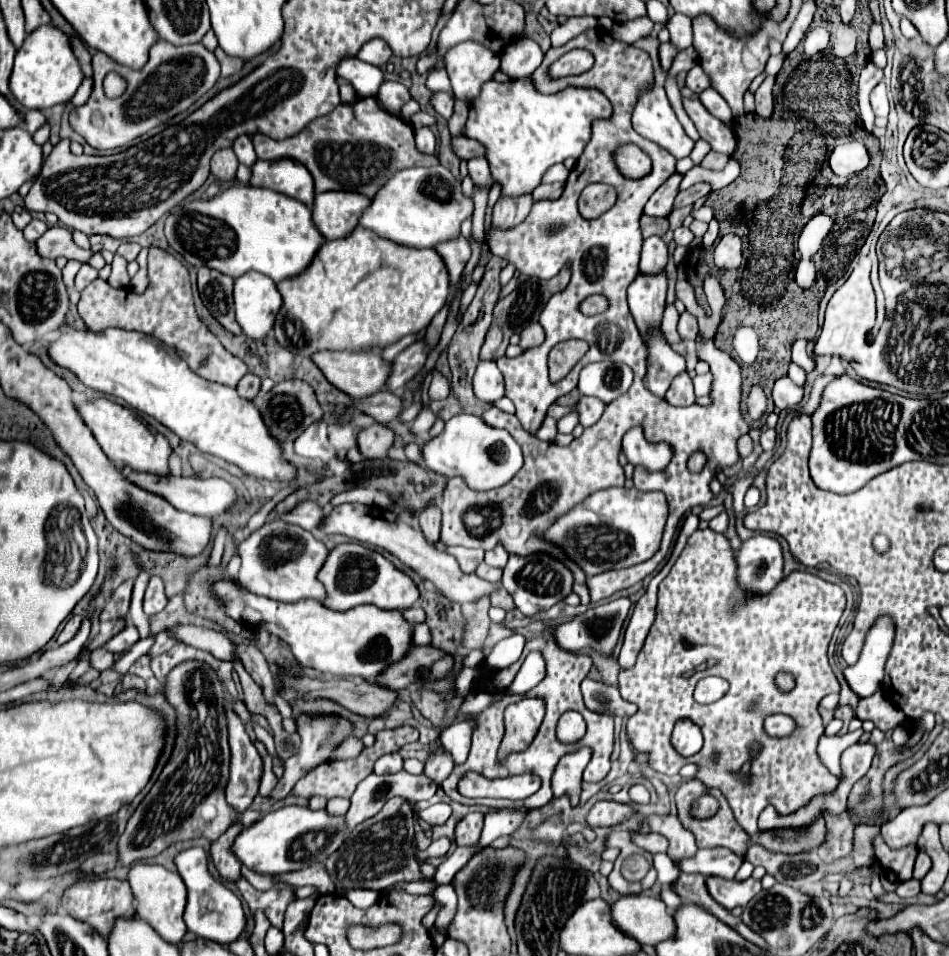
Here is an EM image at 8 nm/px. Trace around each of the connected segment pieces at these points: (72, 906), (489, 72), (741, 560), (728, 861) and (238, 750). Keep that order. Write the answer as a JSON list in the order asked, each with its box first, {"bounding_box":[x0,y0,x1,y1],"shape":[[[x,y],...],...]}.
[{"bounding_box":[62,879,136,939],"shape":[[[96,879],[92,883],[90,881],[76,883],[64,893],[62,907],[68,911],[70,917],[80,919],[82,923],[90,923],[90,927],[94,927],[94,931],[98,931],[104,939],[108,939],[118,919],[136,917],[132,889],[126,881],[118,881],[118,879]]]},{"bounding_box":[444,43,500,105],"shape":[[[460,43],[446,53],[444,65],[446,65],[448,77],[452,81],[452,89],[456,89],[456,99],[470,105],[480,95],[482,85],[486,81],[494,79],[494,73],[500,69],[500,57],[478,43]]]},{"bounding_box":[736,535,782,593],"shape":[[[756,535],[744,541],[742,549],[736,553],[738,559],[738,579],[744,589],[766,593],[776,581],[776,569],[780,569],[782,547],[774,537]]]},{"bounding_box":[680,847,744,879],"shape":[[[712,847],[712,849],[700,849],[694,857],[680,861],[680,869],[686,873],[702,873],[734,879],[742,863],[744,863],[742,855],[734,855],[734,851],[726,851],[722,847]]]},{"bounding_box":[226,711,262,811],"shape":[[[234,711],[228,713],[228,733],[230,733],[232,763],[230,763],[230,781],[226,787],[226,801],[238,811],[244,811],[250,807],[252,799],[258,793],[262,759],[254,743],[250,741],[244,723]]]}]

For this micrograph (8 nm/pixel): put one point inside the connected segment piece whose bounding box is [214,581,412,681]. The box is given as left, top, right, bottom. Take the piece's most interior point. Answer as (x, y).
(361, 642)

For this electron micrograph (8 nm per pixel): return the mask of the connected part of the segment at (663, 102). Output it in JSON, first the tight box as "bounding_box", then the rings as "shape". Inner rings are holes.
{"bounding_box":[632,87,694,159],"shape":[[[660,87],[640,95],[634,109],[632,125],[642,137],[658,143],[676,159],[690,155],[694,147],[694,141],[686,135],[674,109],[670,107],[666,91]]]}

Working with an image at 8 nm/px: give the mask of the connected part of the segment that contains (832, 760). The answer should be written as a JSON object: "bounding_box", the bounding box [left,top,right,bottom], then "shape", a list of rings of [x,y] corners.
{"bounding_box":[818,729,864,777],"shape":[[[858,729],[854,733],[846,733],[846,735],[834,735],[834,737],[826,737],[822,735],[818,741],[818,759],[832,771],[832,775],[838,777],[840,773],[840,755],[846,747],[854,745],[860,737],[862,737],[864,729]]]}

